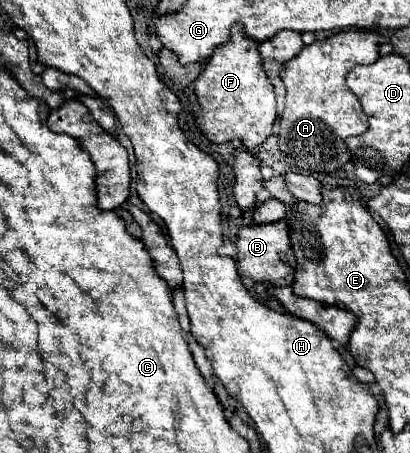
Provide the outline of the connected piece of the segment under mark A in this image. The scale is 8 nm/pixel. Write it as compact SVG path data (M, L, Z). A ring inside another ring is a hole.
M339 32L331 38L323 38L309 46L303 46L303 50L295 58L283 64L281 80L285 82L285 88L287 88L287 100L285 100L283 118L279 120L279 148L283 154L295 160L295 166L299 170L327 174L327 172L335 172L343 168L343 164L351 160L351 152L345 146L345 138L363 134L369 128L369 122L361 108L361 102L349 90L345 78L353 66L371 64L377 58L379 58L379 34L375 32Z

